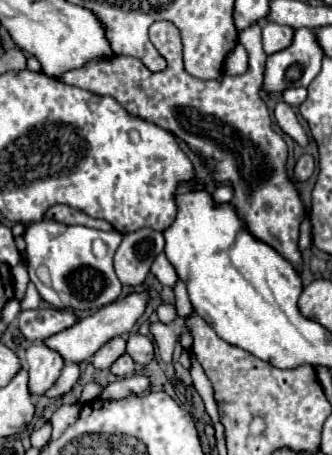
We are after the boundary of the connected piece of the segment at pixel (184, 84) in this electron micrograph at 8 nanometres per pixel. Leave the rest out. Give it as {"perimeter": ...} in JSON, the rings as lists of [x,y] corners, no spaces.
{"perimeter":[[[154,22],[150,26],[150,38],[166,60],[166,68],[160,72],[150,72],[138,58],[114,56],[106,62],[88,64],[84,70],[72,70],[60,80],[96,94],[112,96],[132,116],[150,120],[188,142],[210,162],[218,182],[232,182],[232,204],[238,208],[240,218],[248,224],[248,230],[300,270],[298,226],[304,216],[304,206],[296,186],[286,174],[286,142],[272,130],[268,108],[258,94],[266,66],[260,22],[250,24],[238,35],[239,43],[250,54],[250,70],[242,76],[224,76],[220,80],[198,80],[184,70],[180,32],[170,22]]]}

